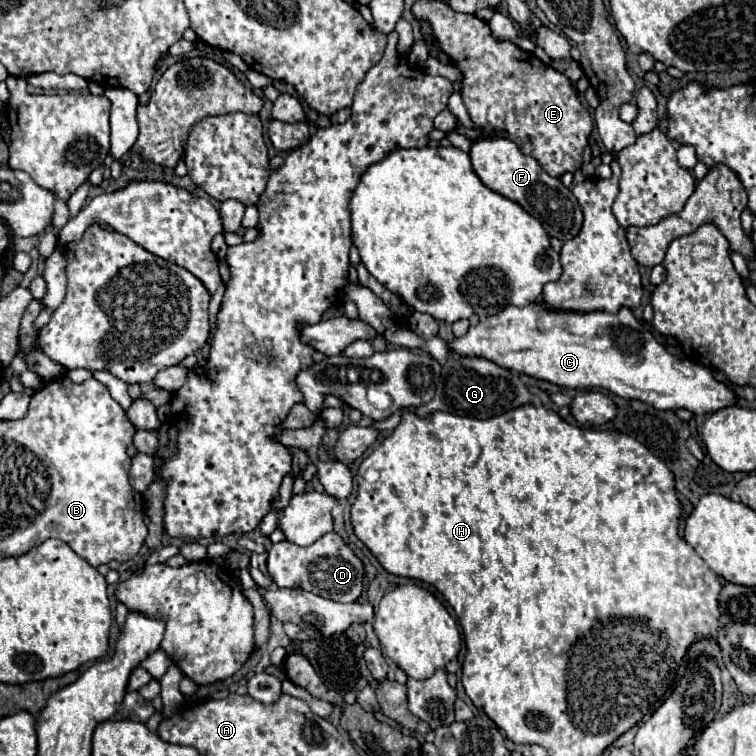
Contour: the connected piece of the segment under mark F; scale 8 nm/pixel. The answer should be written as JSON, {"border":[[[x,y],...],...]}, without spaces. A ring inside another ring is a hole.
{"border":[[[481,137],[477,141],[471,141],[469,157],[477,177],[489,189],[501,193],[507,199],[517,201],[523,209],[527,209],[527,213],[531,213],[535,219],[541,221],[541,225],[551,237],[567,241],[579,233],[583,223],[583,213],[571,189],[567,189],[557,177],[545,173],[543,167],[533,157],[523,155],[511,139]]]}

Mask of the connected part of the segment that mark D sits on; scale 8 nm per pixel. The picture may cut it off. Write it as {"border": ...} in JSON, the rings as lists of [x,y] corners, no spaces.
{"border":[[[327,533],[307,547],[299,547],[291,541],[273,543],[267,551],[267,573],[277,587],[301,587],[339,603],[357,601],[363,593],[363,563],[337,533]]]}

